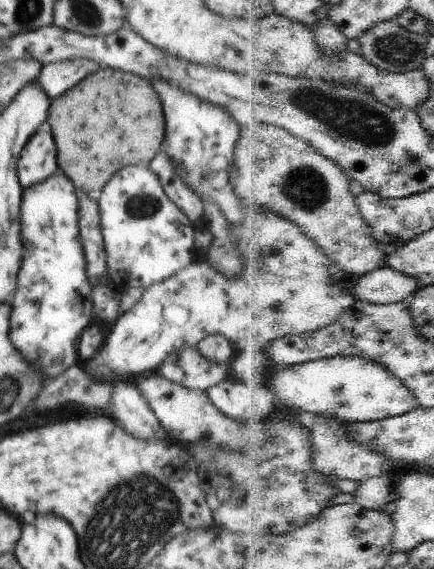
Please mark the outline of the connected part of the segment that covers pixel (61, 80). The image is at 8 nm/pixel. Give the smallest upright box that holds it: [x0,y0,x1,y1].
[36,59,98,99]

